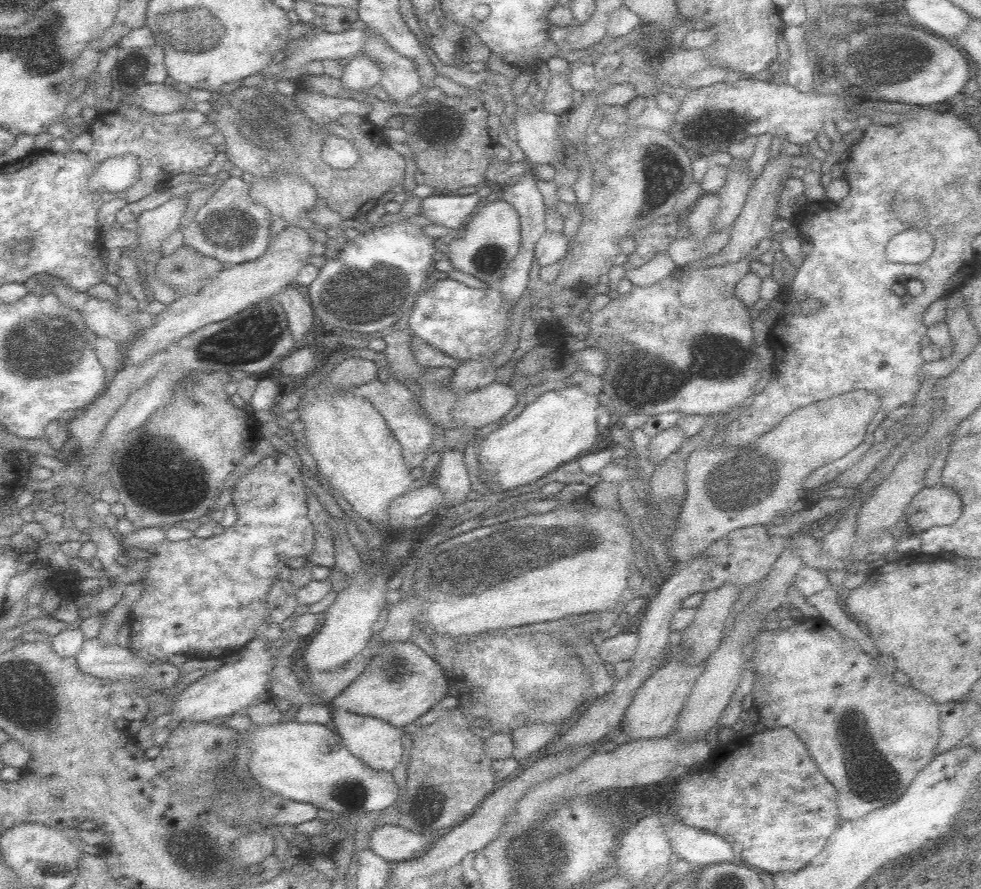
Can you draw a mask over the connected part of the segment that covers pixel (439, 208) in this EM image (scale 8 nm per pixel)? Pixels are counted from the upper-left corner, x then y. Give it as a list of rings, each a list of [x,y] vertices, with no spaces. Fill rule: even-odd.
[[[428,196],[422,200],[421,215],[425,215],[434,225],[446,226],[446,228],[458,228],[465,226],[468,215],[479,206],[478,196]]]

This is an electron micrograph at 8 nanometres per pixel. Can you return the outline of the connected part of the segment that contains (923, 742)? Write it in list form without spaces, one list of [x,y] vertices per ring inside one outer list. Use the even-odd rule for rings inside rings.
[[[802,617],[795,622],[778,626],[769,623],[761,629],[760,633],[749,645],[748,656],[750,658],[751,670],[755,673],[755,684],[751,690],[751,696],[753,698],[753,707],[757,710],[759,716],[759,721],[764,724],[766,729],[788,727],[798,734],[800,741],[808,746],[808,752],[814,758],[814,762],[818,764],[818,770],[828,780],[832,780],[832,784],[834,784],[834,788],[838,792],[838,806],[840,806],[840,818],[842,820],[856,820],[856,818],[864,816],[866,812],[882,808],[882,806],[898,800],[904,793],[904,790],[910,786],[914,776],[936,756],[936,744],[938,744],[938,738],[941,736],[941,718],[937,702],[930,695],[912,688],[912,685],[899,685],[894,681],[891,668],[889,668],[885,661],[882,662],[882,659],[873,658],[866,654],[856,641],[840,634],[824,619],[820,617]]]

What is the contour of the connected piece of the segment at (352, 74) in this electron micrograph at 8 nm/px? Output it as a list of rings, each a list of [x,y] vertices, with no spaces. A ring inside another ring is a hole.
[[[364,54],[350,58],[340,79],[344,94],[370,91],[379,84],[383,72],[376,61],[372,61]]]

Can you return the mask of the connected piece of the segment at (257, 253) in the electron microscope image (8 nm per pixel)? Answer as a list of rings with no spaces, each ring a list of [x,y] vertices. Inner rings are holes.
[[[235,171],[236,178],[224,178],[226,182],[216,191],[212,191],[212,196],[205,202],[199,203],[194,206],[191,213],[194,219],[190,222],[183,222],[178,233],[177,241],[186,246],[192,247],[201,255],[218,259],[225,265],[241,265],[243,262],[250,262],[260,258],[269,245],[271,235],[270,225],[272,224],[272,217],[270,211],[262,205],[256,204],[250,197],[250,186],[238,176]]]

